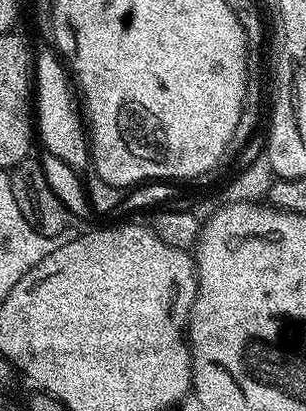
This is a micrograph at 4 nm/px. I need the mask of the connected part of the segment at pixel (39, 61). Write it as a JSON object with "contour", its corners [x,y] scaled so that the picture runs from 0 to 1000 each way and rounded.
{"contour":[[[157,114],[131,129],[118,127],[108,139],[108,265],[121,277],[124,341],[127,333],[141,341],[137,360],[150,370],[170,372],[248,416],[271,416],[271,409],[281,414],[291,401],[291,333],[278,321],[261,268],[258,275],[245,268],[232,217],[239,226],[222,170],[186,136],[183,122]]]}

